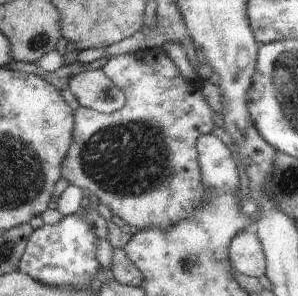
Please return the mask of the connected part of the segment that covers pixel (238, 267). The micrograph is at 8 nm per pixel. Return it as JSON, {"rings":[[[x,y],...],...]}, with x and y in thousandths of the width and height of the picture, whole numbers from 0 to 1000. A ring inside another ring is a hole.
{"rings":[[[849,760],[826,767],[779,814],[768,841],[768,885],[792,919],[872,939],[896,922],[893,855],[859,797]]]}

